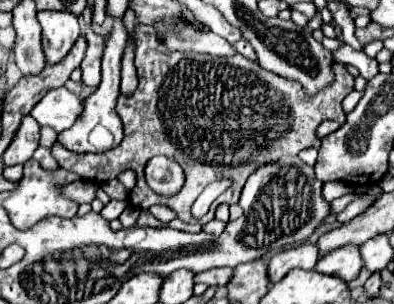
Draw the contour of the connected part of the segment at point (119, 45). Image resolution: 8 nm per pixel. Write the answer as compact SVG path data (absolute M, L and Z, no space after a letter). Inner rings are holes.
M114 20L114 30L110 34L110 40L106 42L104 56L102 56L104 80L100 82L96 92L86 98L84 116L80 116L80 120L70 130L64 130L62 134L58 134L58 142L66 150L74 154L90 154L90 152L96 154L96 152L108 152L122 142L122 122L120 122L120 116L116 114L116 100L120 94L120 60L124 54L126 40L128 40L128 34L122 20Z

